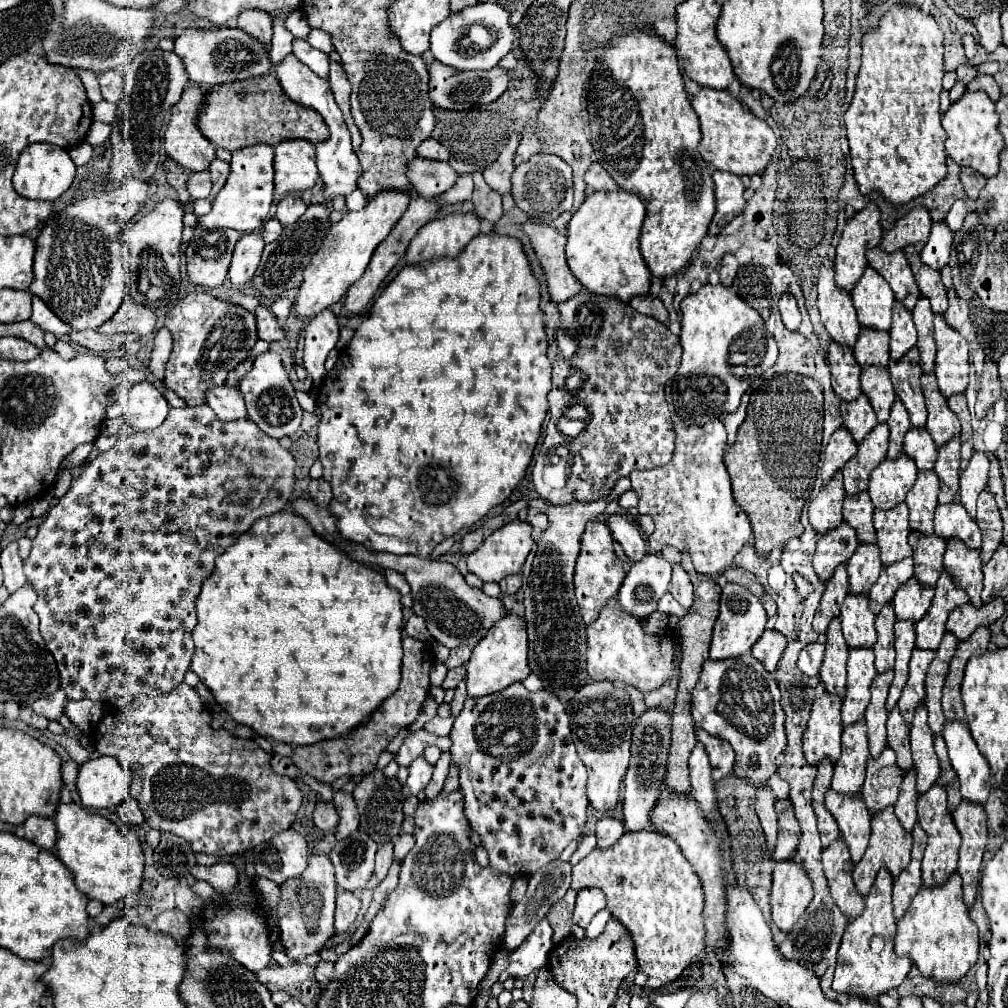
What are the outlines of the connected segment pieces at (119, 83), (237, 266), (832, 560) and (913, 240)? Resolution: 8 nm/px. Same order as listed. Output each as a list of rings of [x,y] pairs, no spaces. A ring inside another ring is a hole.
[[[105,71],[99,75],[103,99],[109,103],[117,103],[123,97],[123,79],[117,71]]]
[[[247,233],[239,239],[229,267],[229,281],[233,285],[243,285],[253,277],[261,261],[263,247],[265,247],[265,241],[259,233]]]
[[[841,523],[837,529],[829,531],[827,535],[821,535],[817,541],[817,551],[813,555],[813,569],[819,579],[829,581],[835,569],[847,563],[857,547],[857,535],[847,523]]]
[[[915,207],[903,219],[899,219],[893,229],[883,237],[881,249],[887,253],[895,253],[913,245],[919,253],[923,251],[931,231],[931,217],[925,207]]]

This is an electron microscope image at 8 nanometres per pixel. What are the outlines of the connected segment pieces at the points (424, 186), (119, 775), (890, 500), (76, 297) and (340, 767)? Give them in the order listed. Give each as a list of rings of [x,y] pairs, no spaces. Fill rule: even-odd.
[[[417,157],[407,163],[407,177],[411,179],[419,195],[435,197],[449,191],[459,175],[449,163]]]
[[[115,757],[89,759],[79,769],[77,791],[85,807],[117,807],[129,793],[129,771]]]
[[[901,455],[895,461],[889,459],[881,461],[873,469],[867,489],[875,509],[887,511],[903,503],[909,487],[915,483],[915,475],[917,475],[917,467],[907,455]]]
[[[97,179],[81,199],[75,199],[63,211],[55,213],[45,223],[35,241],[37,253],[33,263],[33,283],[29,291],[41,297],[41,301],[75,331],[97,329],[109,321],[129,293],[129,267],[125,267],[121,259],[123,229],[133,221],[133,217],[143,209],[147,201],[147,183],[141,179],[125,179],[119,187],[111,187],[111,191],[103,191],[103,183],[107,183],[107,179]]]
[[[403,637],[403,651],[405,651],[405,657],[403,657],[401,685],[391,697],[385,699],[385,703],[369,717],[367,723],[353,729],[347,737],[329,739],[329,741],[305,745],[305,747],[295,747],[295,753],[291,759],[303,773],[307,773],[323,783],[333,783],[341,775],[351,775],[351,777],[367,775],[375,769],[377,757],[387,747],[387,743],[401,729],[405,729],[417,721],[419,711],[429,697],[429,671],[433,665],[433,651],[431,651],[429,643],[423,643],[413,637]]]

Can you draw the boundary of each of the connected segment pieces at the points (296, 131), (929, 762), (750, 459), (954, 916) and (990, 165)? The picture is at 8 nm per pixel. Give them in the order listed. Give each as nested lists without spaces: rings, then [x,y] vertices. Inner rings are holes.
[[[275,75],[215,85],[201,109],[199,129],[215,147],[223,147],[227,151],[237,151],[257,143],[275,147],[287,139],[307,139],[311,143],[319,143],[329,137],[329,127],[323,123],[323,117],[315,109],[291,101],[279,87]]]
[[[921,703],[911,723],[911,753],[917,771],[917,793],[923,795],[939,779],[939,759],[933,751],[933,733],[927,725],[927,709]]]
[[[787,371],[761,375],[749,391],[753,393],[749,395],[747,417],[723,461],[731,475],[733,497],[751,521],[755,551],[767,557],[771,551],[781,549],[787,539],[803,533],[799,517],[813,491],[821,453],[823,387],[811,377]]]
[[[953,873],[941,887],[921,887],[913,897],[905,917],[897,923],[895,953],[907,955],[923,977],[957,983],[977,961],[979,937],[977,925],[969,917],[969,909],[963,903],[961,877]]]
[[[967,91],[957,103],[949,107],[949,111],[941,119],[941,125],[947,133],[945,149],[955,163],[959,163],[961,167],[971,167],[983,177],[997,175],[999,153],[1005,149],[1005,143],[1003,143],[1003,135],[997,129],[999,115],[995,111],[995,103],[987,97],[987,93]]]

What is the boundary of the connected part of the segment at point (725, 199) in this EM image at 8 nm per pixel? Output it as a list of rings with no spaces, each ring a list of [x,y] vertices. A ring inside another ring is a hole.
[[[715,171],[713,173],[713,183],[715,183],[715,203],[717,211],[709,227],[709,235],[719,235],[721,229],[725,229],[737,215],[743,213],[745,209],[745,185],[741,179],[733,173],[725,171]]]

